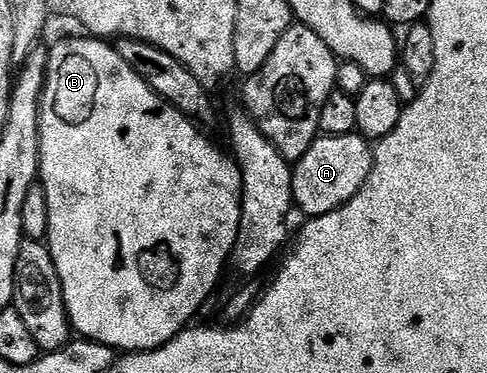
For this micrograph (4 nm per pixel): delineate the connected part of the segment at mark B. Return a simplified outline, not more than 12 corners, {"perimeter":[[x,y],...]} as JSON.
{"perimeter":[[101,38],[47,52],[47,247],[149,352],[230,263],[241,171]]}

